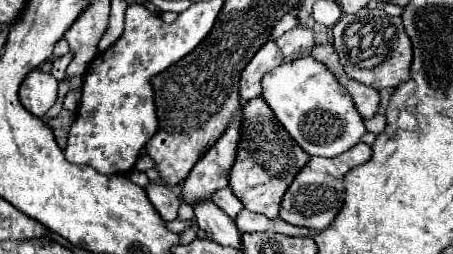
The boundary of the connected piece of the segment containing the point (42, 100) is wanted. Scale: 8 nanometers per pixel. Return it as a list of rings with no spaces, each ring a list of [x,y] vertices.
[[[39,69],[31,71],[19,89],[19,99],[27,111],[35,117],[43,117],[57,99],[59,81],[51,73],[43,73]]]

